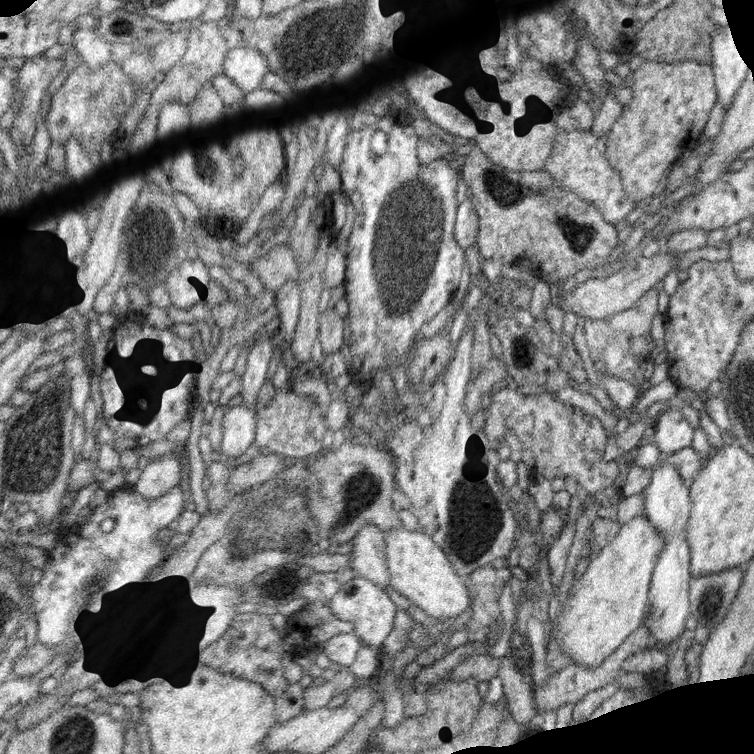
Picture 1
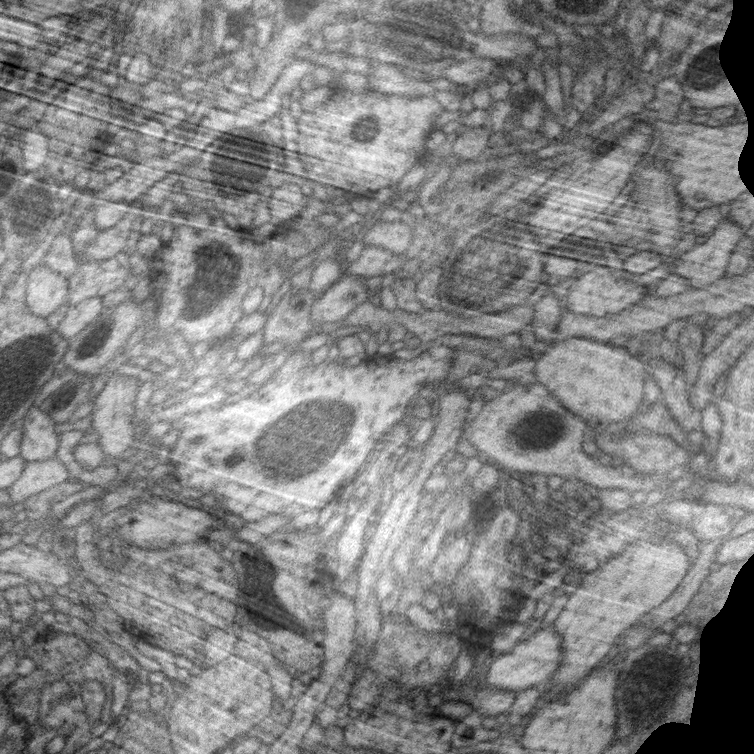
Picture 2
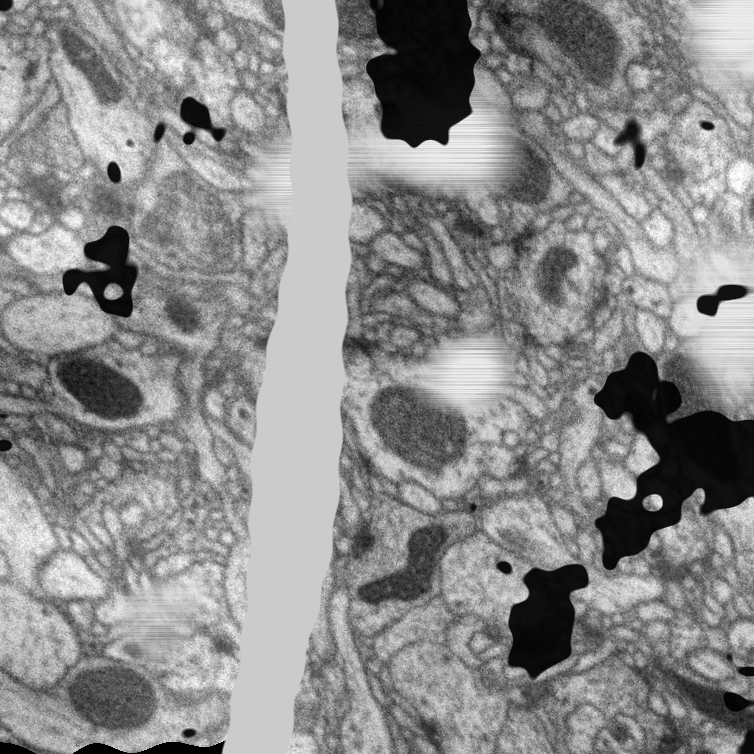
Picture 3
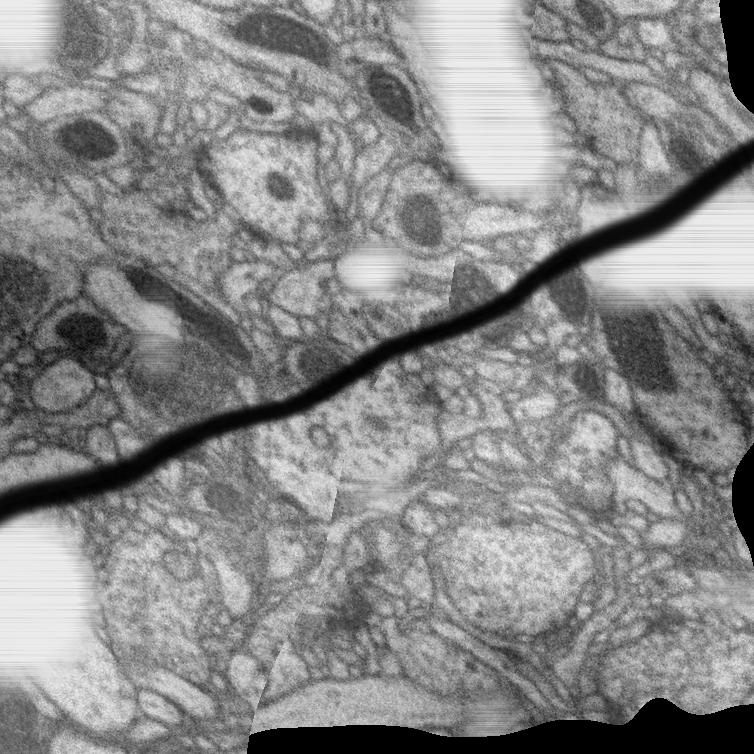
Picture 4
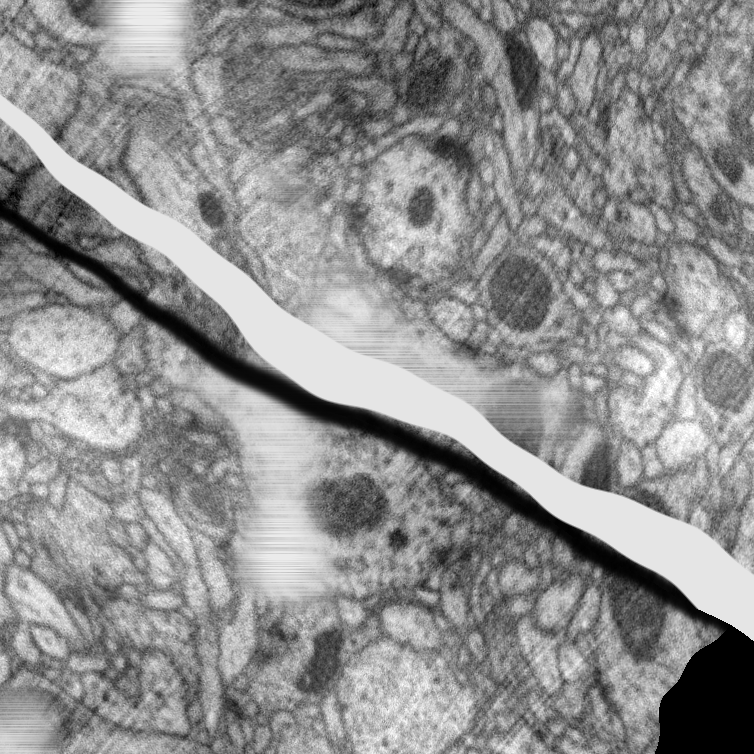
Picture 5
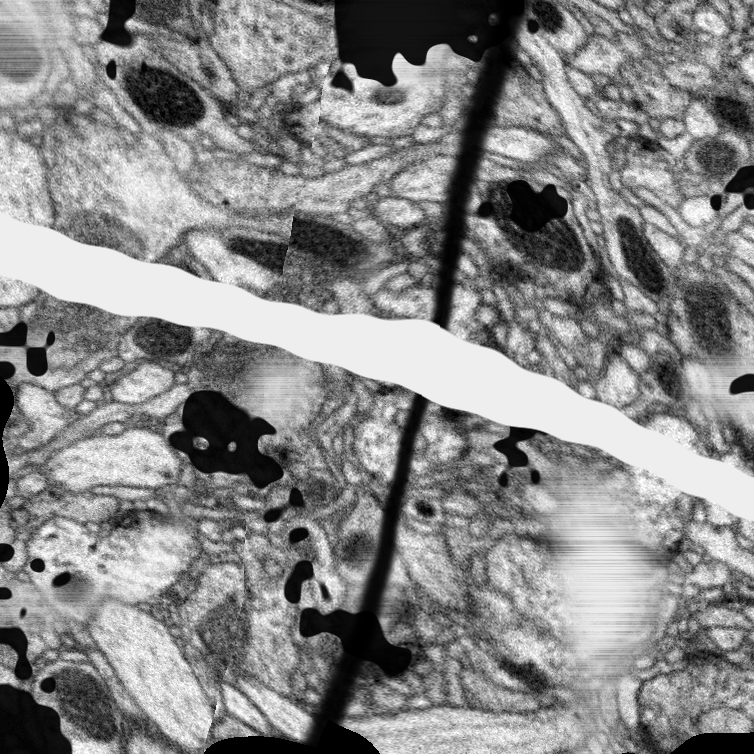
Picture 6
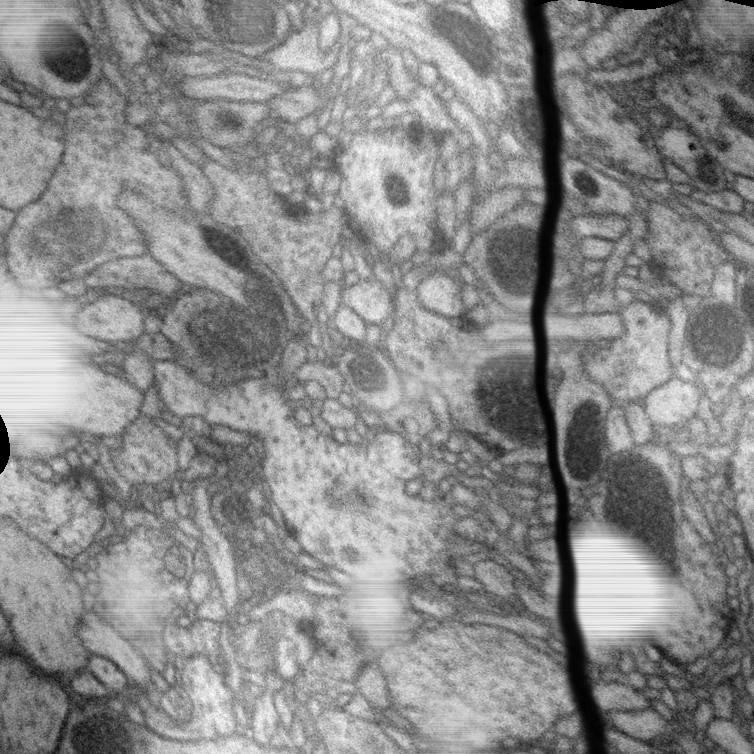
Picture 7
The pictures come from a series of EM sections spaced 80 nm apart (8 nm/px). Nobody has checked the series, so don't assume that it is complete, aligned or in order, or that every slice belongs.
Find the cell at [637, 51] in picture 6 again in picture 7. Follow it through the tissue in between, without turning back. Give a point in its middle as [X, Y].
[604, 228]

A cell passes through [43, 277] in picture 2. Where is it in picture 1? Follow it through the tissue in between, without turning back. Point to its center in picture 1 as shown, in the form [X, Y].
[246, 68]

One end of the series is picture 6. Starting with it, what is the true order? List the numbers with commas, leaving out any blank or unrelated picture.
6, 4, 7, 5, 2, 3, 1

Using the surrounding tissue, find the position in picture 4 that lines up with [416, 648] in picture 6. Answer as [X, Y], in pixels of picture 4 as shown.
[377, 618]

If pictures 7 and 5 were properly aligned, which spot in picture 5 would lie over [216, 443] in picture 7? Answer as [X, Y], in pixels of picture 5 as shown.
[183, 417]

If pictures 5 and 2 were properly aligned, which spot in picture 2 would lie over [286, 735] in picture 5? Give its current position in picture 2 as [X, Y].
[266, 674]

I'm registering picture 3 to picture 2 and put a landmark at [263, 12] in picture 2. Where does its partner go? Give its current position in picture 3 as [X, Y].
[487, 7]

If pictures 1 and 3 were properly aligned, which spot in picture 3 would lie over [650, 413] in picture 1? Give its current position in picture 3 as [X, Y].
[133, 590]

